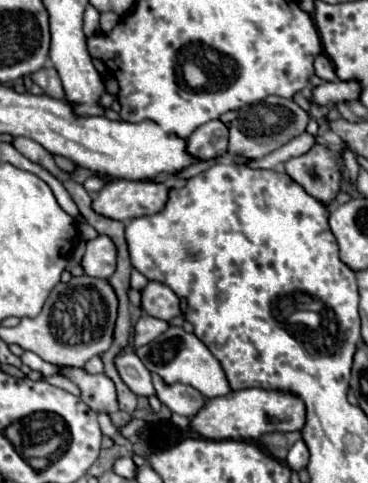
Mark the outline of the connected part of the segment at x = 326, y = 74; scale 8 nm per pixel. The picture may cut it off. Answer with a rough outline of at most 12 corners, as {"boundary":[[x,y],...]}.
{"boundary":[[327,55],[315,59],[315,73],[323,81],[337,81]]}

